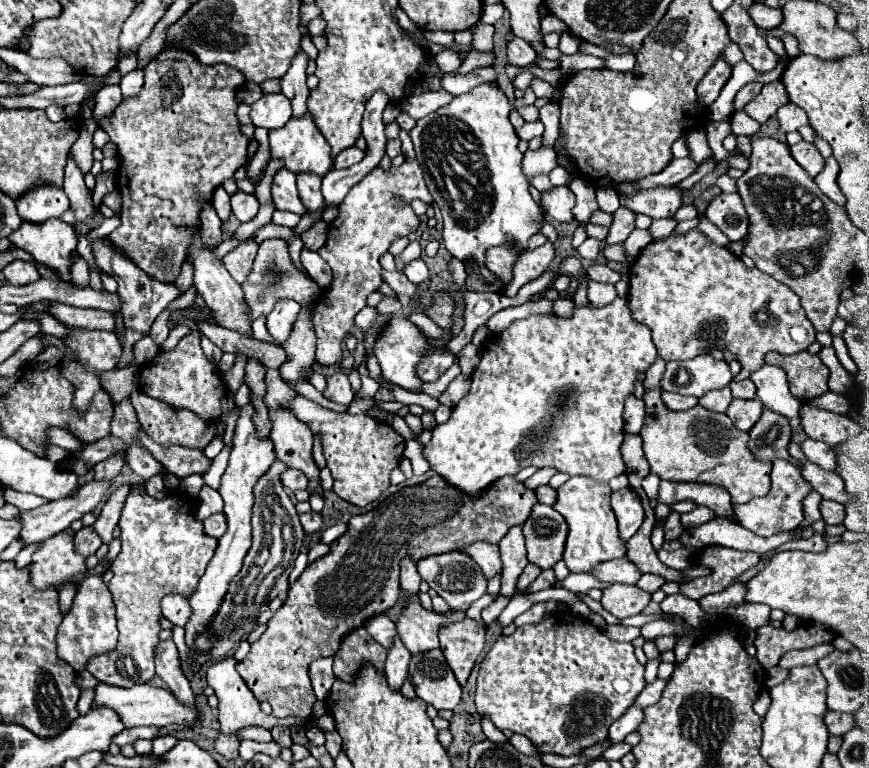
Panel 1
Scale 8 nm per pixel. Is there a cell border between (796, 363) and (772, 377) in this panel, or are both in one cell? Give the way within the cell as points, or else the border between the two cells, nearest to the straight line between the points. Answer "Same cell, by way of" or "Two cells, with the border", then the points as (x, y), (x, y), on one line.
Two cells, with the border (764, 363), (773, 366), (778, 366), (779, 368), (782, 368), (785, 371), (790, 386), (790, 393), (793, 393), (793, 396), (796, 396), (802, 403)

